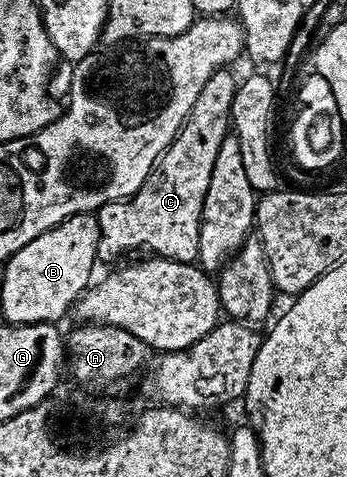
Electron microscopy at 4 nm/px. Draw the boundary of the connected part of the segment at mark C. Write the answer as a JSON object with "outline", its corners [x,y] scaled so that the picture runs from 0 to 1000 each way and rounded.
{"outline":[[[648,140],[617,149],[617,157],[605,157],[605,166],[594,166],[594,178],[582,182],[582,195],[571,199],[571,216],[559,216],[559,224],[548,233],[548,241],[530,247],[530,264],[513,275],[513,283],[473,314],[461,327],[447,350],[432,358],[432,367],[409,384],[409,392],[386,411],[372,413],[354,421],[311,421],[274,449],[277,465],[288,472],[288,507],[277,520],[280,549],[300,551],[300,547],[323,547],[331,539],[346,539],[354,530],[369,530],[378,522],[427,520],[429,532],[455,539],[481,539],[496,547],[562,549],[576,537],[576,459],[582,455],[582,434],[594,417],[594,392],[605,392],[605,358],[617,358],[617,331],[628,327],[628,308],[640,308],[640,291],[660,285],[663,256],[669,249],[669,218],[674,216],[674,199],[680,197],[680,182],[686,176],[686,161],[669,155],[666,143]]]}

